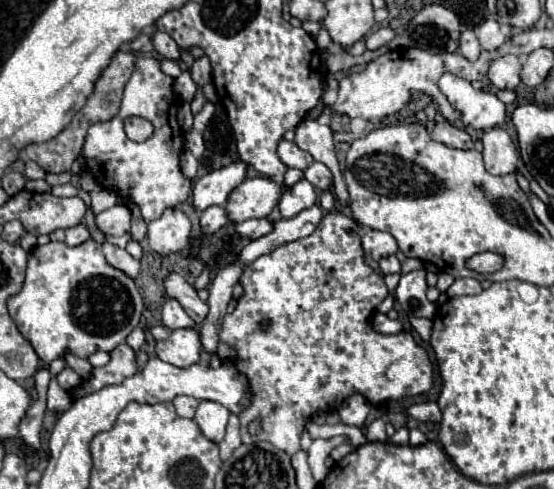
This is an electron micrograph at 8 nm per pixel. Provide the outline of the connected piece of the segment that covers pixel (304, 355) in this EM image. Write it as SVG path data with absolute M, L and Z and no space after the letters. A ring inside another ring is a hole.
M330 212L310 236L280 244L270 254L256 258L244 268L238 280L244 294L238 300L236 310L224 316L220 330L220 340L236 350L234 366L250 382L252 404L240 414L244 444L266 440L292 456L300 450L300 436L312 414L338 410L338 406L330 404L342 402L352 394L362 394L376 406L388 400L424 394L432 388L434 370L428 352L414 340L414 336L410 332L384 336L370 326L370 318L378 304L388 296L388 288L364 260L364 250L360 246L362 230L364 228L354 218ZM264 320L268 326L260 328L260 322ZM254 418L262 418L260 436L250 436L246 430Z

